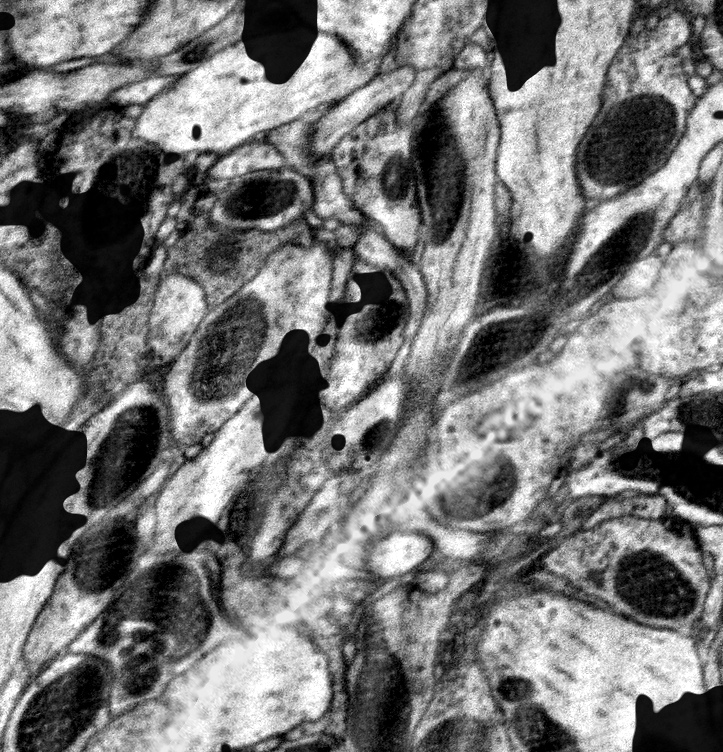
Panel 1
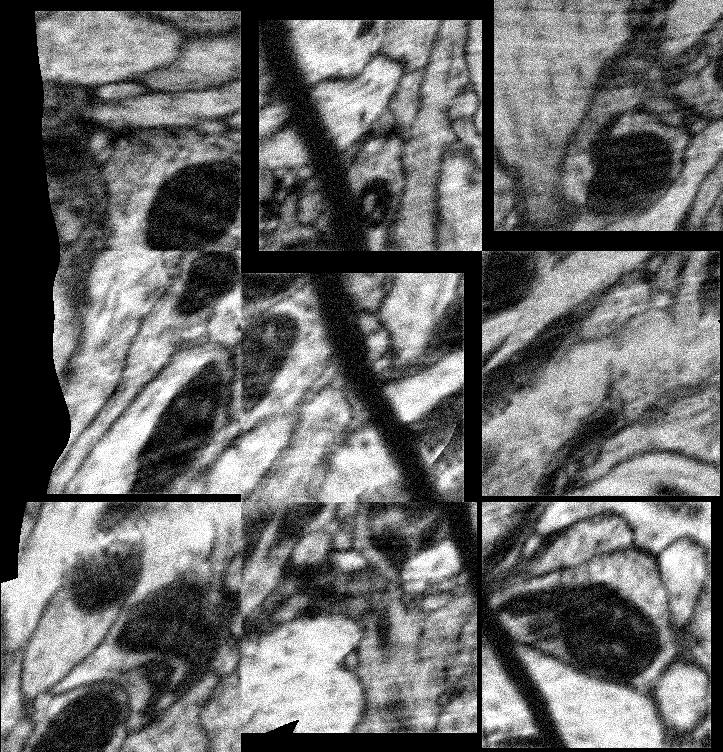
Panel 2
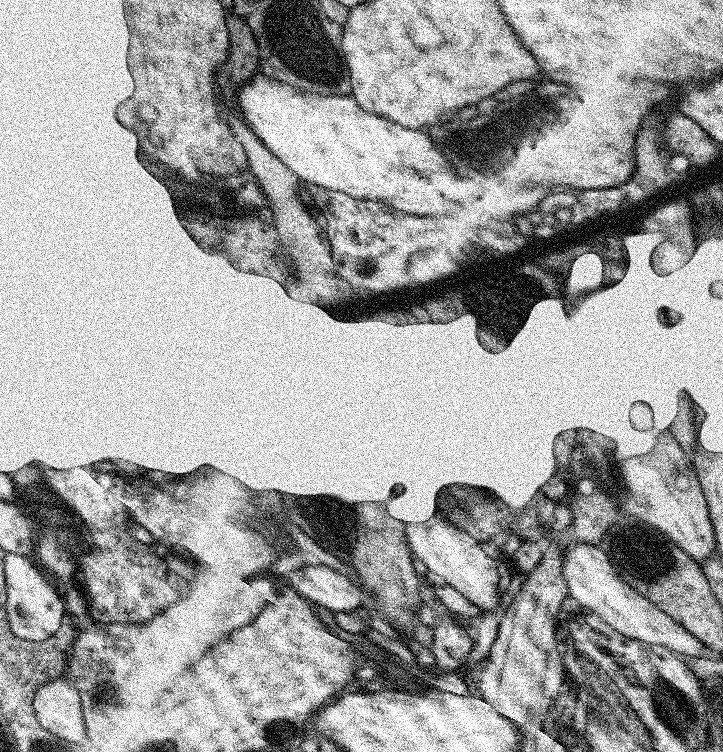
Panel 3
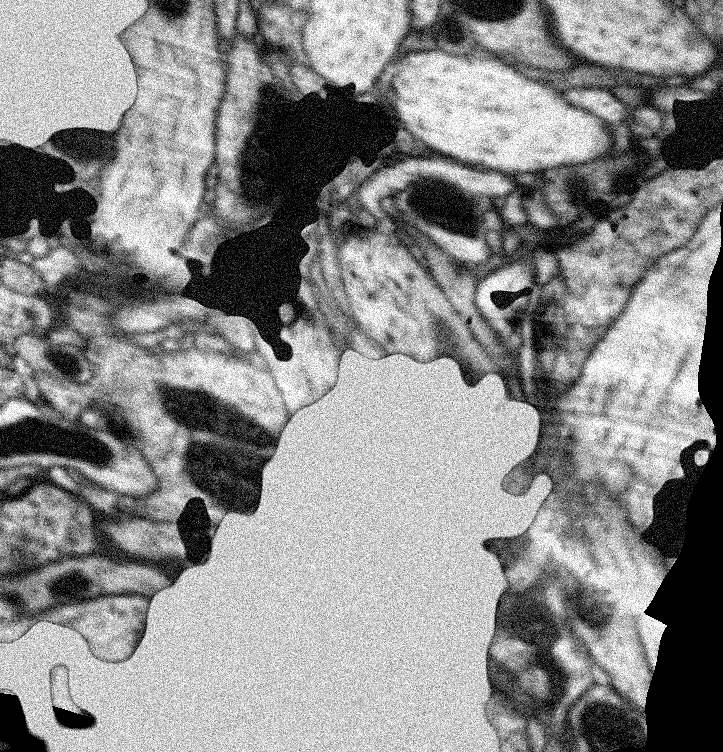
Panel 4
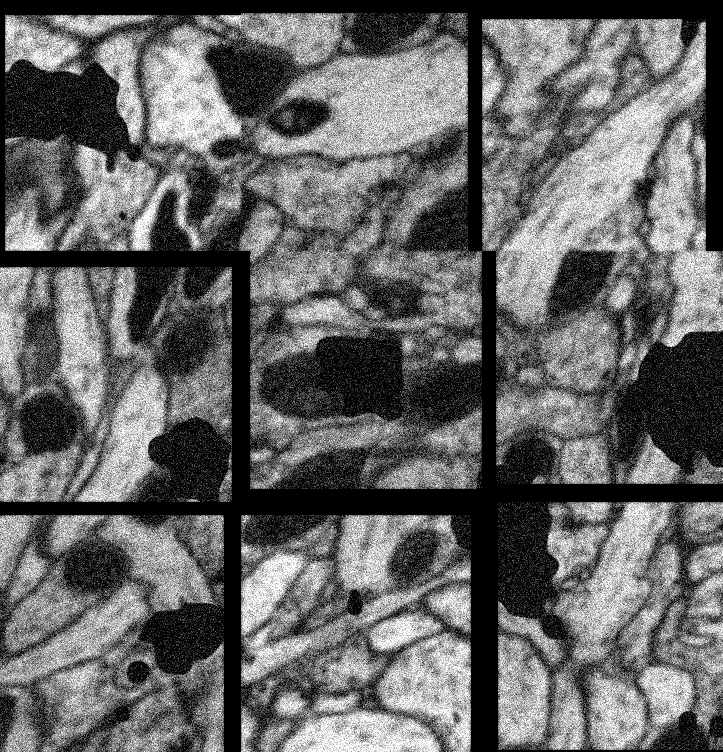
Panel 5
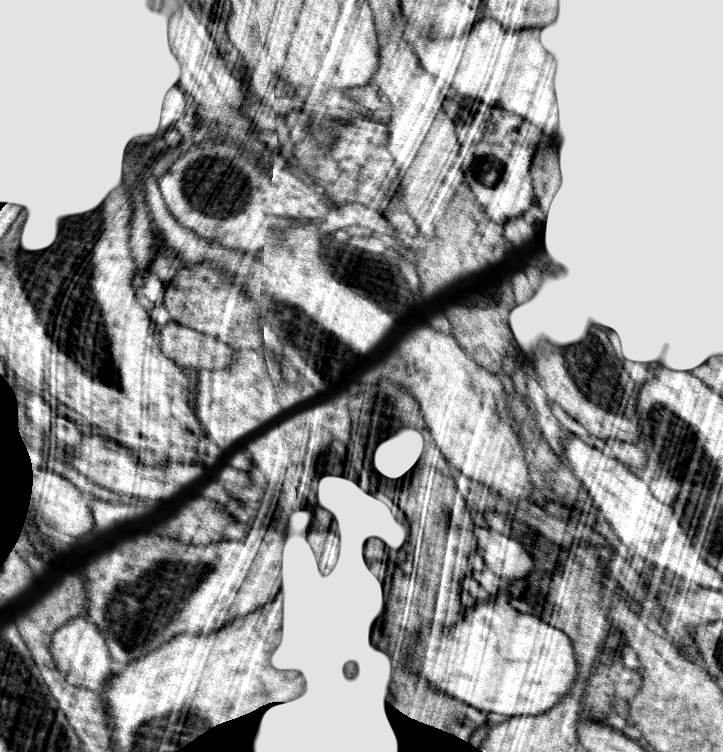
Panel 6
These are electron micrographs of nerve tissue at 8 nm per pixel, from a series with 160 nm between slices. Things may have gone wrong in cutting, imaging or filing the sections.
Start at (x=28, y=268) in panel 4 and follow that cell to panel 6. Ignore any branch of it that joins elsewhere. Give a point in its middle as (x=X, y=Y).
(x=186, y=347)

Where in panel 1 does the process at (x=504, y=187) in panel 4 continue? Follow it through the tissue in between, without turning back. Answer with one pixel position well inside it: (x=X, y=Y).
(x=249, y=157)

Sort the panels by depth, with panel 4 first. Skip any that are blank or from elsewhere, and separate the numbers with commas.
4, 1, 2, 6, 3, 5

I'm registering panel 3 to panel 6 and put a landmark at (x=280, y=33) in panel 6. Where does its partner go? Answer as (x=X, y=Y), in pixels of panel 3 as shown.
(x=150, y=127)

